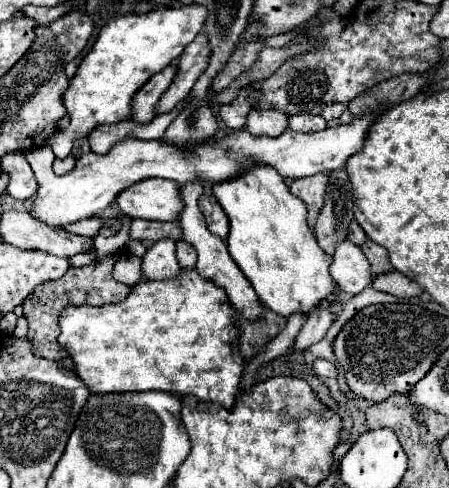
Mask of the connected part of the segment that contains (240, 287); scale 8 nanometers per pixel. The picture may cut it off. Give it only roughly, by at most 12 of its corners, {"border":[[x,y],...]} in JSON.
{"border":[[186,184],[178,222],[198,252],[200,276],[226,290],[248,322],[264,306],[232,260],[226,242],[208,232],[198,202],[202,184]]}

